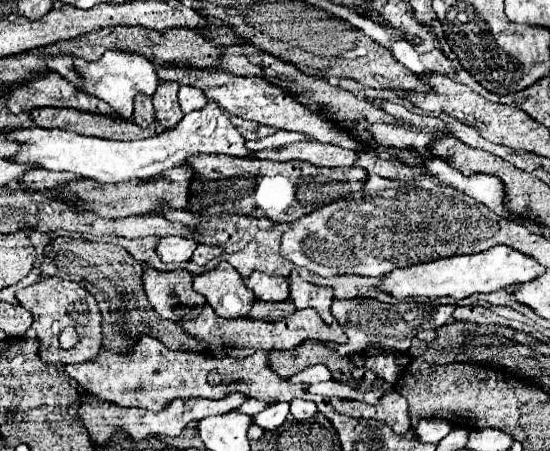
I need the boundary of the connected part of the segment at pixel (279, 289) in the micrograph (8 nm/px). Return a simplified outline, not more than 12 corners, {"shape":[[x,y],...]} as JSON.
{"shape":[[254,272],[246,286],[264,302],[290,296],[284,276]]}

